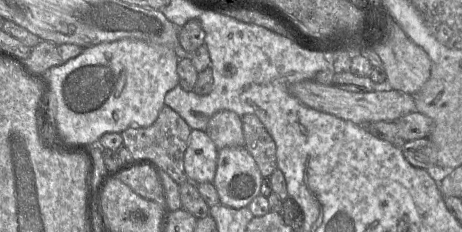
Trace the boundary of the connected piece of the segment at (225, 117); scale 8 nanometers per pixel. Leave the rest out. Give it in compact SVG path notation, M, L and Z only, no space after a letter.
M221 110L212 115L205 132L218 150L244 146L241 117L231 110Z

